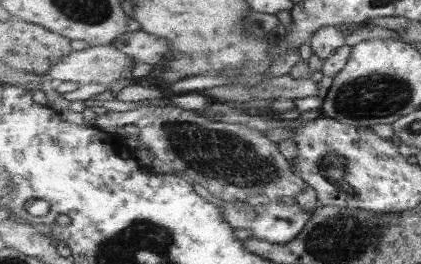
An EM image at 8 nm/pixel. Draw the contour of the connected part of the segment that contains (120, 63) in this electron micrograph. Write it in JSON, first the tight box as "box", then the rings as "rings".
{"box":[47,45,136,87],"rings":[[[113,45],[89,47],[62,57],[47,73],[53,82],[101,84],[110,87],[123,79],[132,79],[132,66],[136,62]]]}

